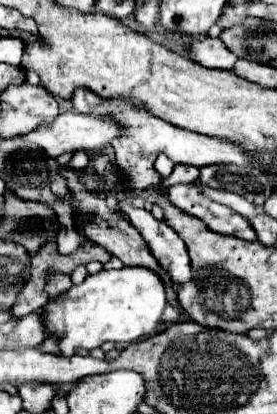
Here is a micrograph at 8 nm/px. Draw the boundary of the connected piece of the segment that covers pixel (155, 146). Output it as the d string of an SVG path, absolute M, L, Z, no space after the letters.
M101 98L101 104L93 108L91 116L95 118L111 118L113 122L123 126L123 132L117 140L111 142L115 150L115 160L119 166L119 174L127 180L127 186L141 190L145 186L150 186L156 181L156 184L162 182L162 178L153 168L155 158L159 152L165 152L171 160L177 164L189 164L189 166L207 166L207 164L221 164L221 162L231 162L239 166L255 166L251 164L251 158L241 152L235 144L219 138L207 138L183 128L177 128L157 116L153 116L149 110L141 106L139 100L131 98Z

